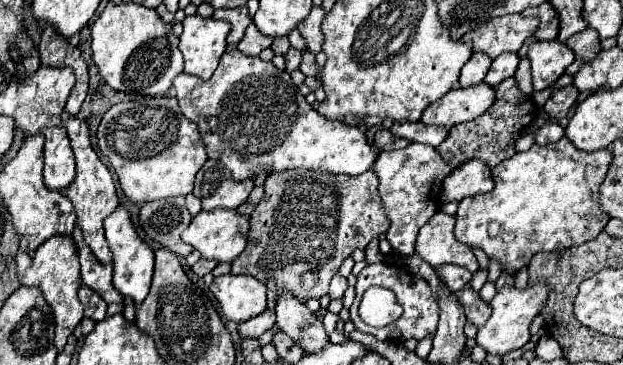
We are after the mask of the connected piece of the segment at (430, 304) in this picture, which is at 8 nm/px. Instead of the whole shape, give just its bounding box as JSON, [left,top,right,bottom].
[350,261,438,341]

